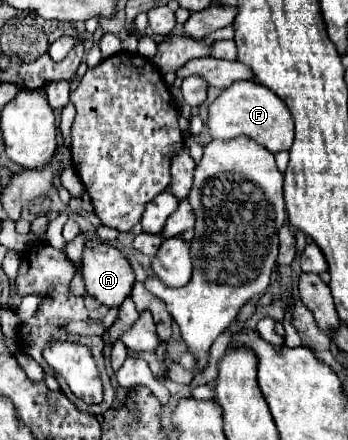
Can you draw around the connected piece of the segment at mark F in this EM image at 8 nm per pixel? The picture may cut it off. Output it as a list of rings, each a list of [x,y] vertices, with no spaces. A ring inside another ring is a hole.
[[[237,81],[227,87],[209,107],[209,133],[213,139],[229,141],[239,135],[247,135],[271,153],[289,151],[293,145],[293,117],[287,105],[273,95],[267,87],[255,81]]]

